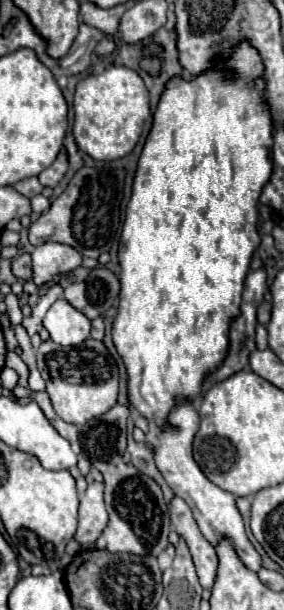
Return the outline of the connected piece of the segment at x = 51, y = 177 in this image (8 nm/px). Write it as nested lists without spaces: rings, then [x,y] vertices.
[[[61,150],[61,154],[57,156],[57,160],[39,174],[39,182],[41,182],[43,186],[57,186],[57,182],[65,176],[67,168],[69,168],[67,150]]]

